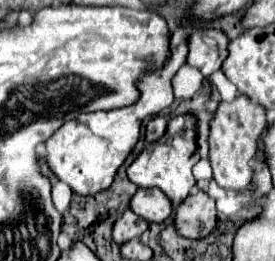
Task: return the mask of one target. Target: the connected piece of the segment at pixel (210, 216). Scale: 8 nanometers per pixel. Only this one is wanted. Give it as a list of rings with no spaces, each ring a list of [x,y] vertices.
[[[192,190],[176,208],[174,224],[186,238],[206,238],[216,228],[216,202],[202,190]]]

